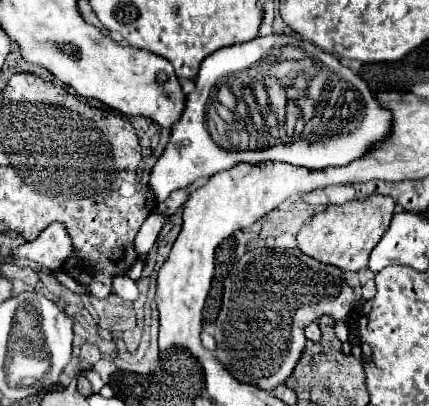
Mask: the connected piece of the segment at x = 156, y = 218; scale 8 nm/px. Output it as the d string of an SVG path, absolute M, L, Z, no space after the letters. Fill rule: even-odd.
M151 212L147 216L147 220L143 222L143 226L141 226L141 230L135 238L135 246L137 246L139 256L147 254L151 250L151 246L155 244L155 240L157 240L161 228L165 226L165 222L167 222L167 216L161 214L161 212Z

